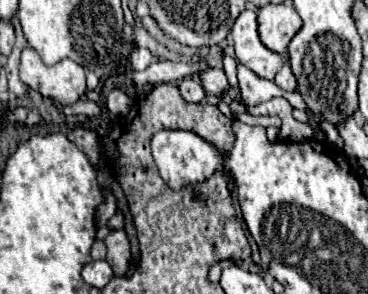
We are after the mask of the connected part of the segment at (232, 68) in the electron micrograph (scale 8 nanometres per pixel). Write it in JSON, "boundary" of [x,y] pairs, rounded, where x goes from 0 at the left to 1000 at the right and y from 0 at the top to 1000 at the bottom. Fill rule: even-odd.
{"boundary":[[[609,187],[603,194],[603,207],[609,207],[609,248],[614,248],[614,262],[620,262],[620,276],[625,276],[625,289],[636,296],[647,276],[641,276],[641,201],[636,194],[625,194],[625,187]]]}

